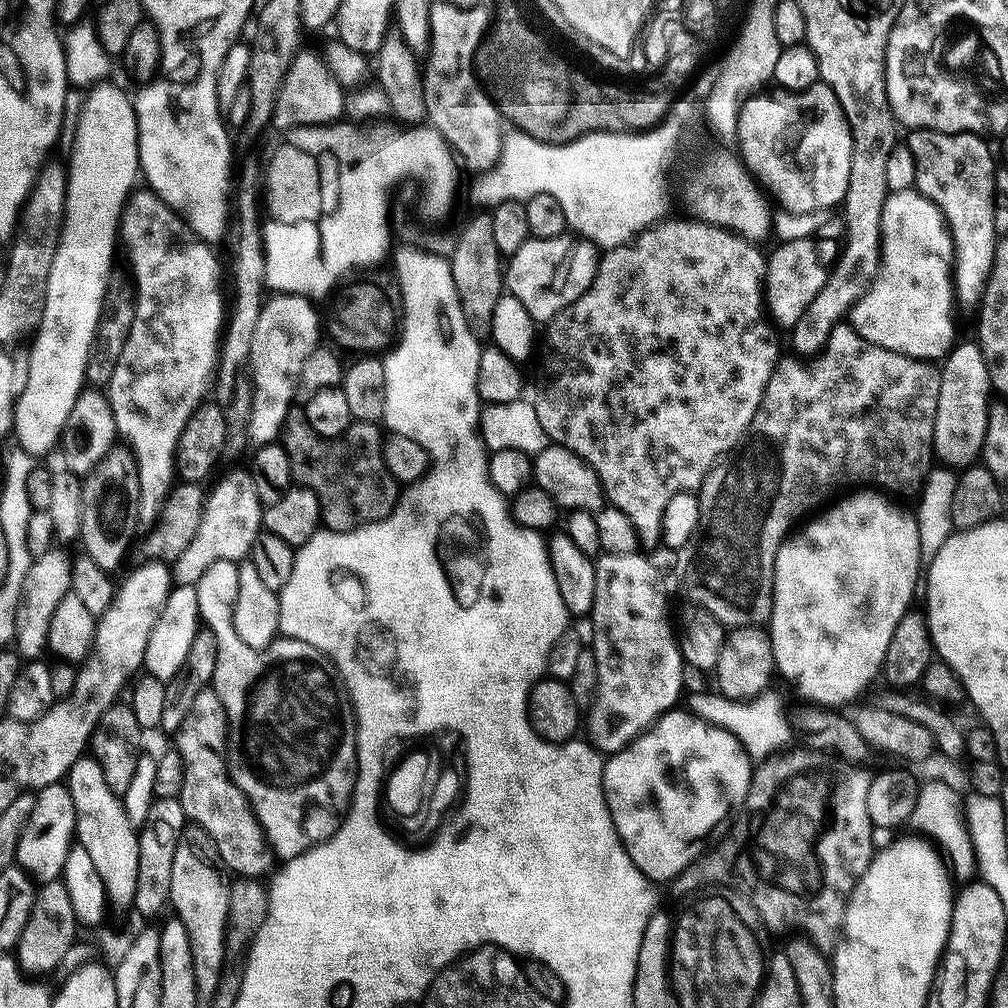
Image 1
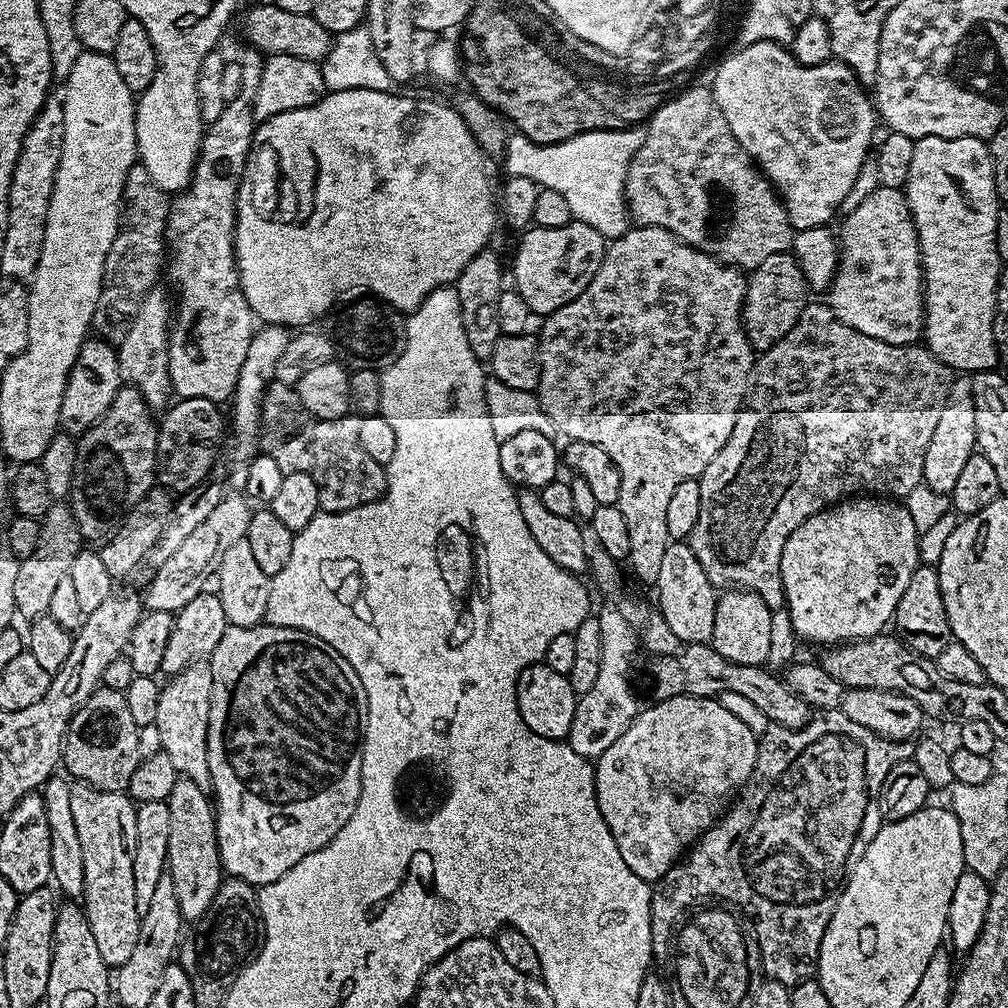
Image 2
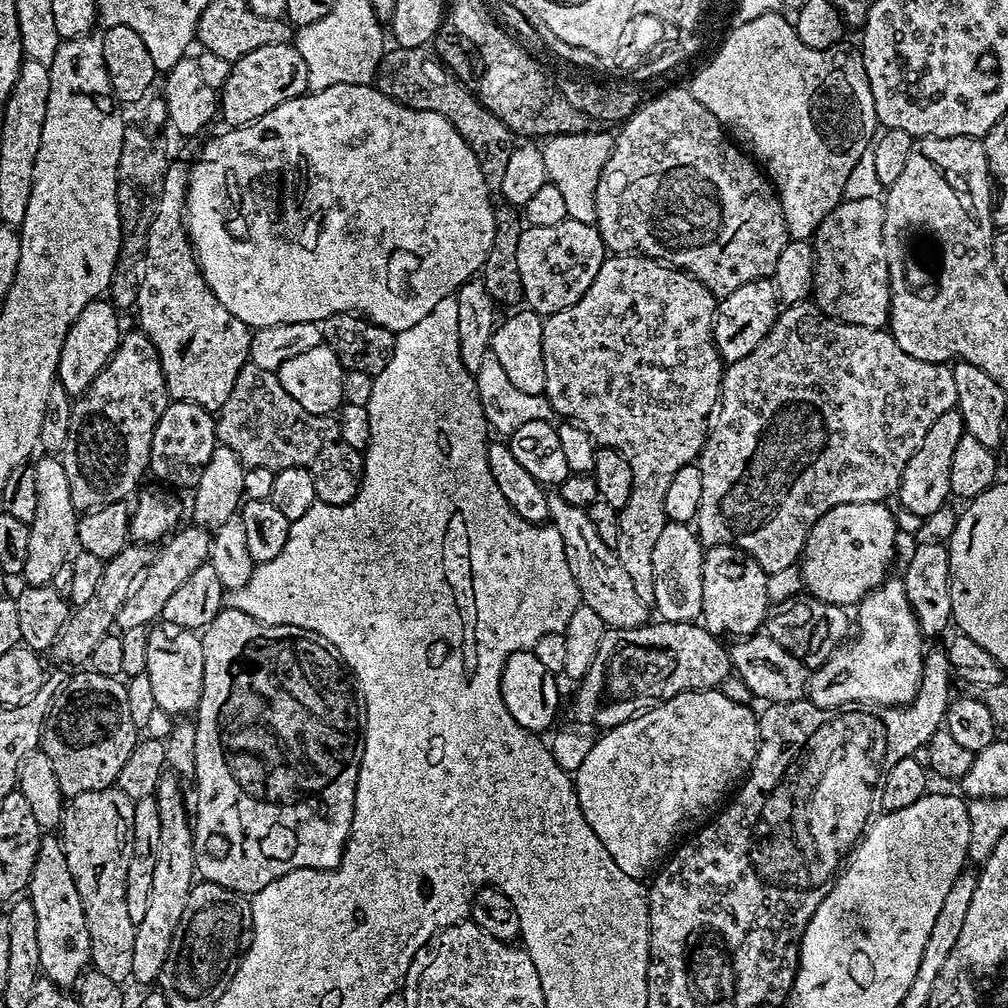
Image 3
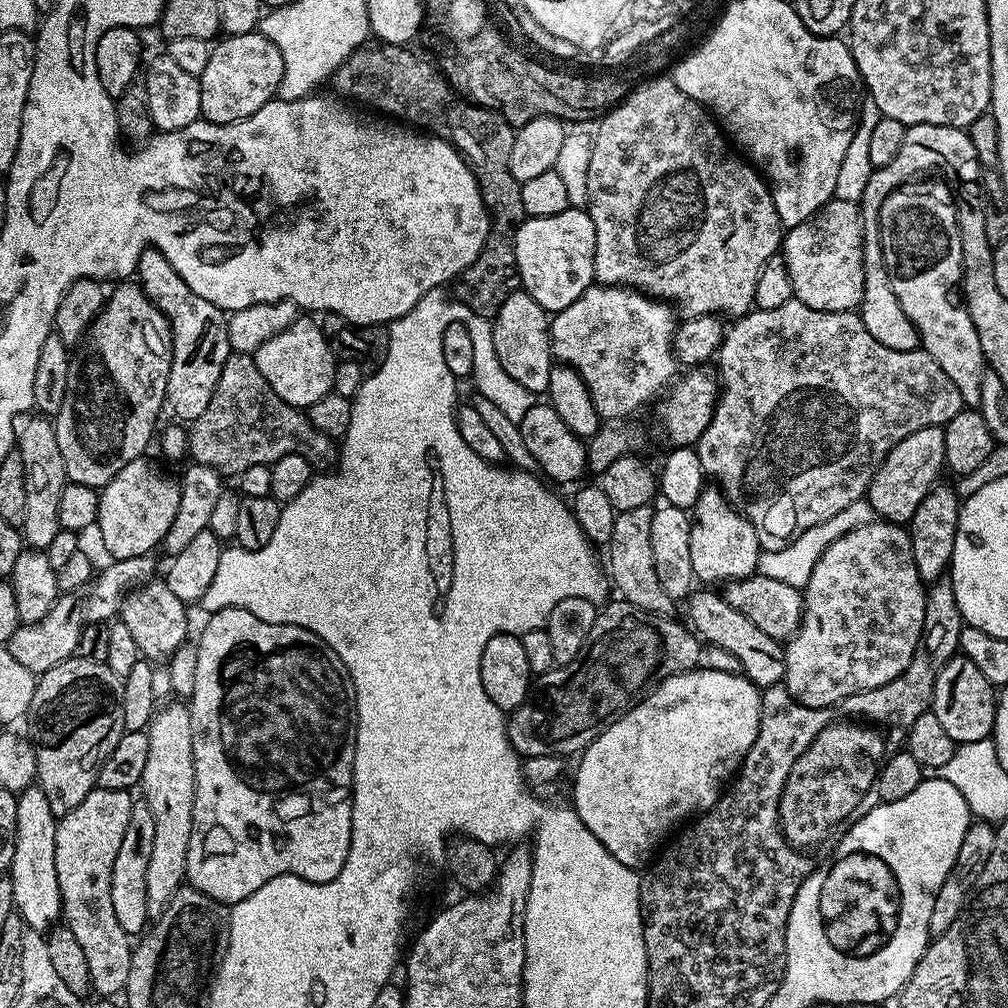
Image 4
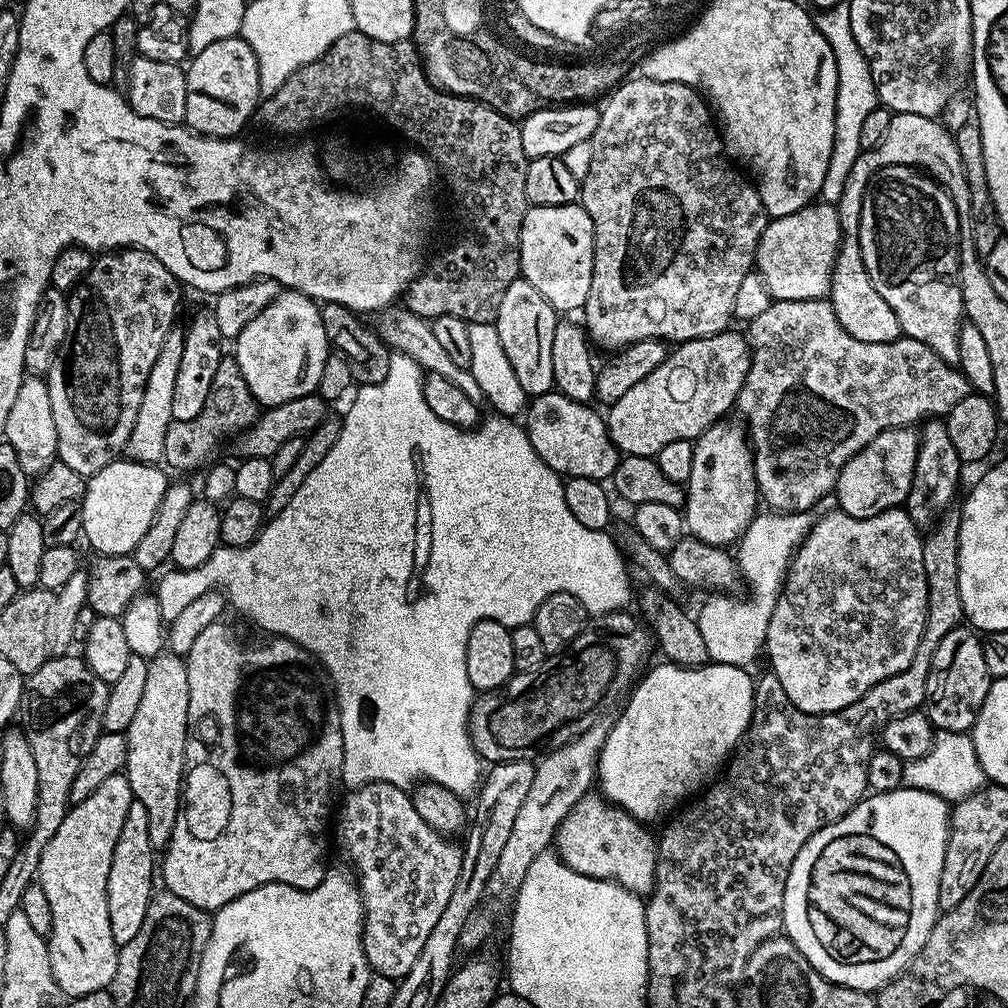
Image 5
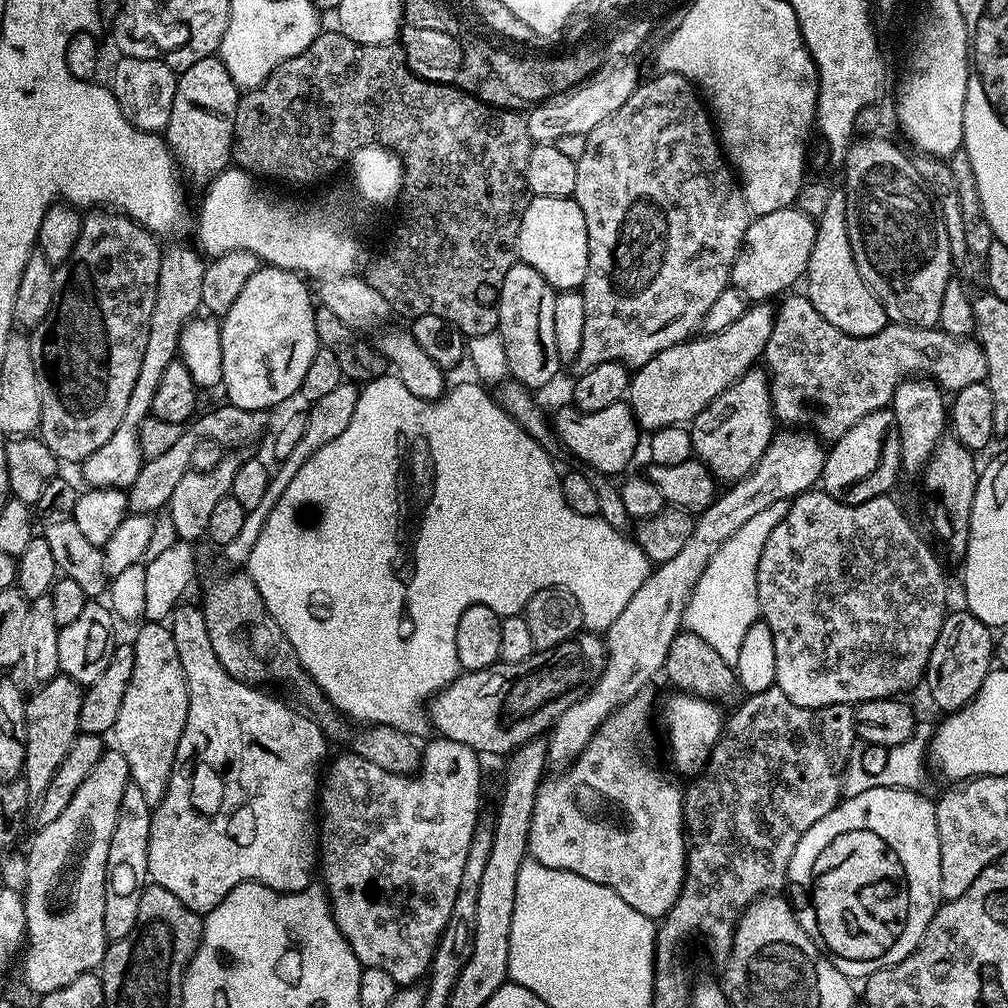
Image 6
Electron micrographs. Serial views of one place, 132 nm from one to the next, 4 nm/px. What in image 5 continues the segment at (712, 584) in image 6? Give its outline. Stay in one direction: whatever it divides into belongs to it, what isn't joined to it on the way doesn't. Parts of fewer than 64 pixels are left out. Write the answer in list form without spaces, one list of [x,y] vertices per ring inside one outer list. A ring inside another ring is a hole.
[[[771,510],[757,514],[738,541],[738,563],[743,583],[748,584],[749,600],[735,600],[732,594],[712,594],[698,611],[698,623],[702,638],[708,640],[708,655],[718,664],[752,666],[756,655],[761,655],[764,639],[770,626],[770,614],[776,599],[784,588],[788,566],[800,543],[808,537],[814,523],[811,511],[785,512]]]

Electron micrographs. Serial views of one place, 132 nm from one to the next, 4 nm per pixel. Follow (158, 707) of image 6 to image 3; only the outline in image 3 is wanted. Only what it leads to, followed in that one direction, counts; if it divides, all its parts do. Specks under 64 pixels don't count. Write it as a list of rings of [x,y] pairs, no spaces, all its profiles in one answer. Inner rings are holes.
[[[168,774],[156,787],[155,798],[158,802],[158,822],[162,822],[162,842],[158,842],[158,863],[154,865],[154,879],[150,885],[150,902],[146,905],[146,915],[142,922],[136,924],[134,934],[134,962],[131,979],[140,984],[157,981],[162,970],[162,962],[166,962],[166,954],[170,954],[170,942],[174,938],[174,930],[178,930],[178,921],[182,919],[182,910],[186,910],[186,898],[190,898],[190,890],[197,879],[196,859],[192,849],[193,821],[190,819],[190,808],[184,805],[184,792],[180,789],[181,781],[175,775]]]

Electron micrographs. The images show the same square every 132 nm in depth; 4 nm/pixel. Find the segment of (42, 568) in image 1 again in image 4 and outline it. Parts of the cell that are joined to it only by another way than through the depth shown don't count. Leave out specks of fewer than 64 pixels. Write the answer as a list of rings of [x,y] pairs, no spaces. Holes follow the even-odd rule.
[[[33,410],[14,418],[14,448],[22,454],[22,466],[26,466],[26,518],[22,535],[28,548],[47,550],[54,542],[54,534],[62,531],[58,522],[58,501],[68,475],[62,462],[62,450],[58,450],[56,426],[49,417]]]

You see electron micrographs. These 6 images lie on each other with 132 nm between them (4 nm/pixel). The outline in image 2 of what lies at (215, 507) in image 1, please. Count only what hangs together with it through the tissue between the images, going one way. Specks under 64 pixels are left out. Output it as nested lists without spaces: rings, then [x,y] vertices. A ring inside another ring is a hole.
[[[240,494],[225,495],[222,502],[201,522],[194,534],[186,538],[186,543],[173,556],[166,558],[160,568],[151,573],[152,581],[148,584],[148,593],[143,593],[142,604],[147,611],[162,610],[173,614],[182,610],[186,602],[190,602],[199,592],[205,591],[204,579],[215,573],[222,554],[234,542],[244,539],[250,526],[253,509],[249,501]],[[236,495],[236,496],[232,496]],[[241,496],[241,497],[240,497]],[[249,507],[249,508],[248,508]]]

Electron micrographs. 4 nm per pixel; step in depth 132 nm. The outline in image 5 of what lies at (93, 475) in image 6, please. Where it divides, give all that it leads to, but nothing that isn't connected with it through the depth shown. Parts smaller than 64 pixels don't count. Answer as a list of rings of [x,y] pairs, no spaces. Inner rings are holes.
[[[173,326],[170,334],[166,334],[166,342],[162,342],[162,351],[154,361],[150,378],[146,378],[142,403],[138,406],[138,418],[134,418],[134,430],[130,430],[130,438],[123,450],[123,455],[135,463],[159,465],[166,454],[166,430],[170,430],[173,421],[174,385],[177,383],[178,370],[181,369],[183,346],[184,332]]]

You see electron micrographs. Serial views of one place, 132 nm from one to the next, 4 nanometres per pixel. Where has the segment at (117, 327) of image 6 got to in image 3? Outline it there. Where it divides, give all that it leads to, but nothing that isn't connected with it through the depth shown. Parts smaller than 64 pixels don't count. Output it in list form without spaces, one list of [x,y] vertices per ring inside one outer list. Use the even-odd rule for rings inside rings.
[[[125,331],[121,335],[120,345],[103,370],[90,382],[88,389],[72,401],[70,434],[62,459],[66,478],[70,478],[70,498],[74,498],[74,506],[78,510],[101,508],[104,504],[113,504],[119,500],[127,501],[137,491],[136,483],[149,471],[151,439],[154,438],[155,426],[169,403],[167,378],[163,376],[154,342],[144,331]]]

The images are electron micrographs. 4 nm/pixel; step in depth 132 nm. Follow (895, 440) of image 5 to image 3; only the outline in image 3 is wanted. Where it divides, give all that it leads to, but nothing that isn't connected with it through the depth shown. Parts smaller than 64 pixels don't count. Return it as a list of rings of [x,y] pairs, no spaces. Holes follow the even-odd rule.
[[[956,410],[942,414],[942,418],[938,418],[938,422],[930,426],[926,438],[922,438],[922,446],[918,446],[910,462],[906,462],[906,470],[902,470],[902,482],[898,493],[900,506],[921,518],[927,518],[950,500],[950,462],[954,462],[954,449],[958,446],[958,438],[964,435],[964,423]]]

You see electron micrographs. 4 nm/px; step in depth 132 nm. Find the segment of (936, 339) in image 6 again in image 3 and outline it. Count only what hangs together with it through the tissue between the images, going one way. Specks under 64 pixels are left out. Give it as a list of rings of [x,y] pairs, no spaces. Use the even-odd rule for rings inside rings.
[[[812,302],[787,305],[777,315],[772,329],[758,342],[758,346],[754,346],[754,350],[750,350],[750,354],[746,354],[744,358],[738,358],[738,362],[729,364],[724,369],[724,377],[720,382],[720,399],[717,403],[716,411],[712,414],[712,419],[708,426],[708,436],[704,439],[704,445],[698,457],[698,463],[702,470],[702,502],[698,502],[698,514],[694,521],[694,531],[700,537],[700,543],[705,546],[735,544],[737,548],[754,557],[758,562],[758,566],[762,566],[762,570],[769,574],[793,567],[801,559],[804,539],[808,537],[808,532],[814,526],[814,522],[818,522],[818,518],[822,518],[822,514],[826,514],[834,506],[842,506],[843,504],[879,504],[887,501],[889,499],[887,496],[895,497],[899,493],[900,483],[902,482],[902,470],[906,470],[906,462],[910,462],[910,458],[918,450],[918,446],[922,446],[922,438],[926,438],[930,426],[934,426],[934,422],[938,422],[938,418],[942,418],[942,414],[951,412],[956,408],[957,398],[958,390],[954,386],[954,374],[948,364],[922,362],[922,358],[914,358],[912,355],[906,354],[906,350],[902,350],[902,346],[898,346],[898,342],[894,342],[892,333],[884,328],[858,326],[857,324],[847,324],[841,320],[835,320],[833,316],[827,316],[825,312],[821,312],[815,303]]]

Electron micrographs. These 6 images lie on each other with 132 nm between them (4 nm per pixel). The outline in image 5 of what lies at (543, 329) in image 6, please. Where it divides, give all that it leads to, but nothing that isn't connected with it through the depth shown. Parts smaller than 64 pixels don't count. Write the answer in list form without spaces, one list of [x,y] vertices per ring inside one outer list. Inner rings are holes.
[[[526,279],[510,282],[506,294],[502,294],[502,306],[498,306],[494,323],[510,366],[514,368],[515,377],[528,398],[553,391],[552,350],[557,319],[556,309]]]

